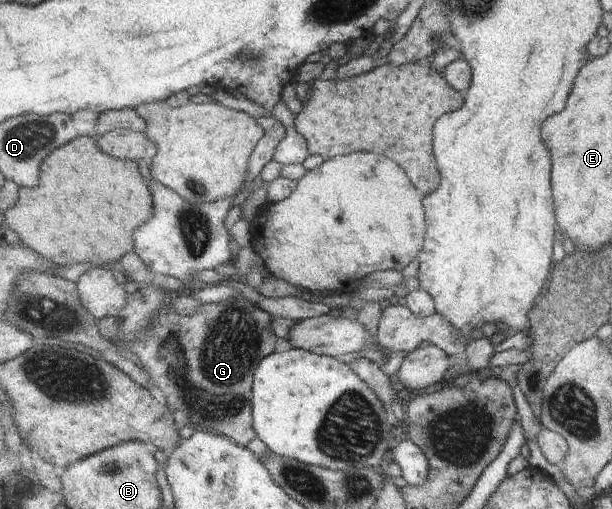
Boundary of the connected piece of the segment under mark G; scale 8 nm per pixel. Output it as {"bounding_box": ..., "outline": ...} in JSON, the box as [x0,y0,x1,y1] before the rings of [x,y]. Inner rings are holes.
{"bounding_box":[130,295,278,447],"outline":[[[242,295],[234,300],[204,303],[196,316],[182,316],[167,310],[154,320],[154,328],[144,338],[133,340],[130,348],[151,380],[162,389],[172,410],[186,412],[198,428],[214,430],[245,447],[258,437],[253,425],[253,382],[262,360],[276,353],[278,338],[274,334],[273,318],[265,309],[258,308],[255,300],[250,302]]]}

